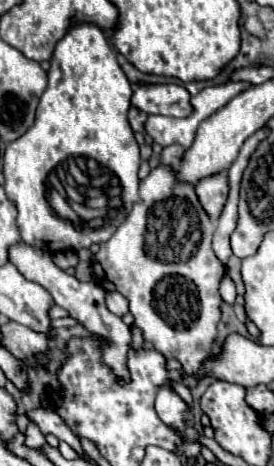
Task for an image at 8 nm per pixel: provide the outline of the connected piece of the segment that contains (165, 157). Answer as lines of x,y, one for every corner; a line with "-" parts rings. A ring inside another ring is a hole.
168,145
160,153
160,161
162,161
162,165
166,165
166,167
170,165
172,169
176,169
180,165
182,153
184,153
184,147
182,145

